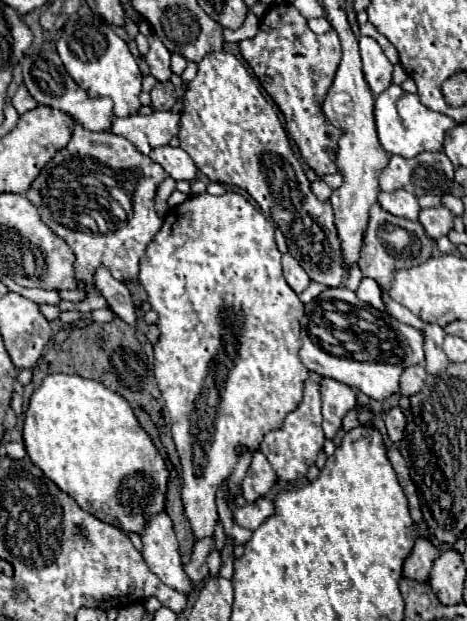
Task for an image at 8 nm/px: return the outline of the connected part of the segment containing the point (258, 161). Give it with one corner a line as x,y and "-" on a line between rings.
210,53
198,65
198,75
186,85
184,109
180,119
180,147
194,159
196,167
216,183
234,185
250,193
250,197
262,207
262,211
272,213
272,221
280,227
286,237
290,255
302,265
308,277
326,287
340,287
348,277
348,267
344,263
340,237
334,225
334,211
330,201
320,201
310,191
310,181
304,175
300,161
294,157
290,139
276,115
274,105
270,105
260,93
254,79
248,75
246,67
230,53

